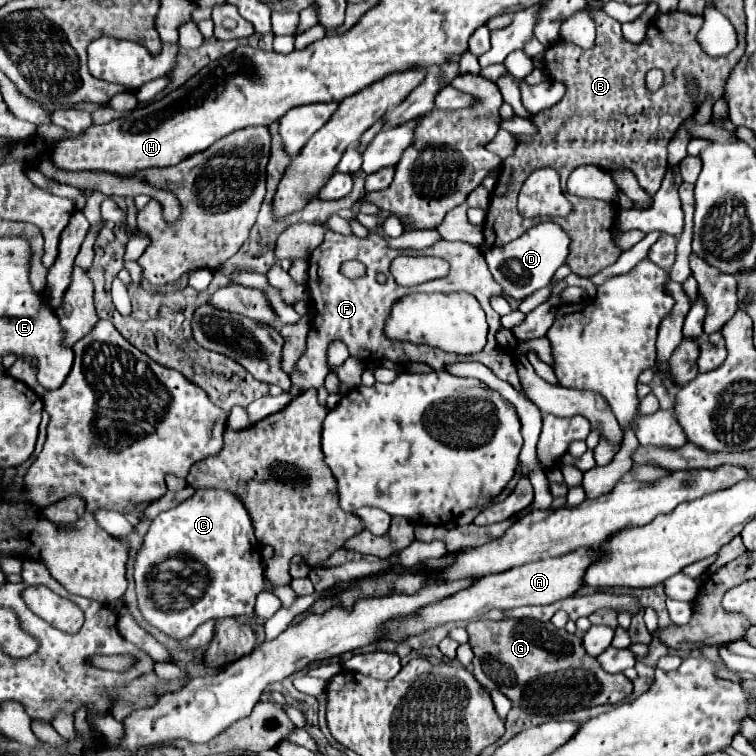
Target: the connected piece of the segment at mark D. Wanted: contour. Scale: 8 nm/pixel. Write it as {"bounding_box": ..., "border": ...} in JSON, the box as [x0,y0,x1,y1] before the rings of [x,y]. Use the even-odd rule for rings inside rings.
{"bounding_box":[484,222,570,299],"border":[[[540,222],[526,230],[520,238],[504,244],[504,248],[490,248],[484,256],[494,280],[502,286],[504,296],[524,299],[535,291],[547,286],[554,276],[554,272],[566,264],[570,240],[568,234],[556,222]],[[522,284],[526,284],[524,297],[522,297]],[[516,286],[516,288],[514,288]]]}

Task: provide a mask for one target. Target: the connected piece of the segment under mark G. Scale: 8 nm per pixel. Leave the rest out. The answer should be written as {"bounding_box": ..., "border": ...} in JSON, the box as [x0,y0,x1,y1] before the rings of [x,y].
{"bounding_box":[466,620,632,714],"border":[[[476,620],[466,626],[468,644],[474,650],[474,670],[472,674],[486,690],[500,690],[508,696],[516,706],[520,706],[528,714],[564,714],[572,710],[592,708],[600,704],[618,704],[632,694],[632,682],[624,674],[608,674],[600,668],[600,662],[582,646],[582,638],[558,630],[552,622],[536,622],[536,620]]]}

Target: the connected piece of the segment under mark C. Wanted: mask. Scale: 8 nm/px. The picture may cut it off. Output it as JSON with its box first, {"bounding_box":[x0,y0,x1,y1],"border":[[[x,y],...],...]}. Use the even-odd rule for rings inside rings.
{"bounding_box":[134,488,298,640],"border":[[[214,488],[194,492],[194,496],[190,496],[186,502],[166,512],[160,512],[152,520],[144,542],[134,558],[134,584],[138,610],[144,616],[144,620],[176,640],[192,636],[194,630],[206,620],[218,620],[224,616],[244,616],[254,612],[254,600],[258,592],[275,594],[286,608],[298,598],[290,586],[271,586],[266,583],[262,576],[262,546],[258,540],[254,546],[254,528],[244,504],[234,494]],[[174,558],[176,564],[180,562],[180,570],[170,568],[174,572],[174,578],[164,582],[164,572],[168,570],[168,564],[174,564]]]}

